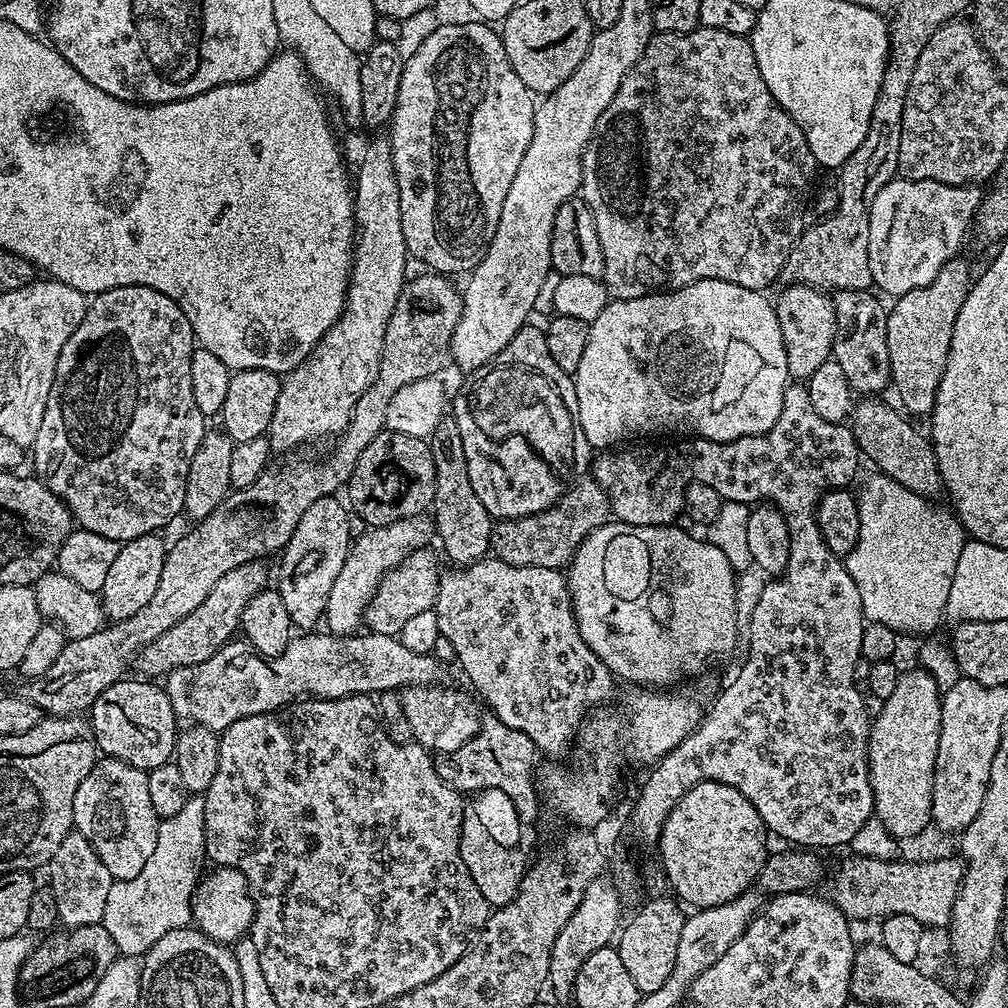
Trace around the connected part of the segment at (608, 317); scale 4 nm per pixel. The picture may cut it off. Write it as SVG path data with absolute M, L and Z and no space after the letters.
M696 280L684 288L674 288L663 292L654 292L633 300L613 299L588 325L586 351L582 353L582 362L574 373L578 410L575 412L586 434L586 442L594 450L608 450L619 445L623 436L648 436L651 432L676 432L687 434L702 440L737 440L747 436L764 436L778 414L782 414L782 398L788 389L790 377L786 362L786 346L782 342L782 326L778 326L778 314L771 299L767 300L764 292L755 292L746 286L734 286L734 282L721 280Z

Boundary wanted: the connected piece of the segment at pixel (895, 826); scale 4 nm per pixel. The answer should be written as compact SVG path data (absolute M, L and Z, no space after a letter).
M921 668L897 679L890 698L881 703L880 714L873 717L868 732L868 766L875 798L873 813L897 840L922 833L932 822L933 776L936 773L938 738L941 737L942 692L931 675Z

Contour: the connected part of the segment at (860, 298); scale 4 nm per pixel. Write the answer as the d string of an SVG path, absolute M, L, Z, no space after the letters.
M842 290L835 293L834 303L836 306L836 337L832 343L832 356L838 362L840 374L845 385L848 384L856 394L880 394L884 387L888 388L891 376L890 350L886 346L886 322L888 314L885 305L880 305L872 297L871 291L865 290Z

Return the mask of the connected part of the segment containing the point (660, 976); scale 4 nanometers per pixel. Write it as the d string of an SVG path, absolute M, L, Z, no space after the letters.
M666 897L648 898L652 900L646 901L637 910L636 917L629 924L627 921L623 925L618 936L620 957L641 994L666 986L666 978L670 978L670 970L674 970L674 962L678 958L678 938L682 935L686 912L683 912L685 909L675 899L672 901L664 898Z

